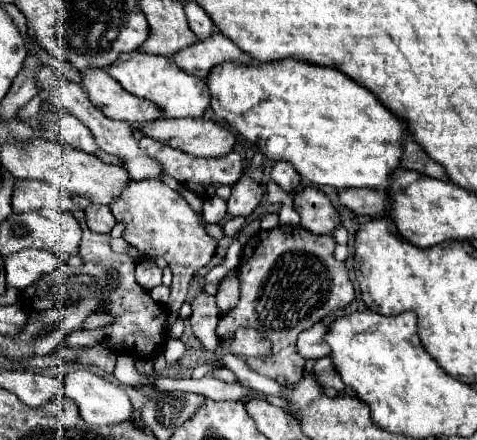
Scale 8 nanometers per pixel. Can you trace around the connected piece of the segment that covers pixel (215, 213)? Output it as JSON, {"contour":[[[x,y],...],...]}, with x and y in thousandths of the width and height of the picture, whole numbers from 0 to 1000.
{"contour":[[[440,448],[428,457],[428,489],[423,498],[432,507],[461,507],[474,498],[474,457],[461,448]]]}

